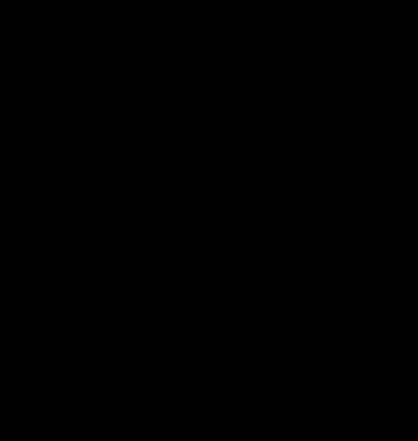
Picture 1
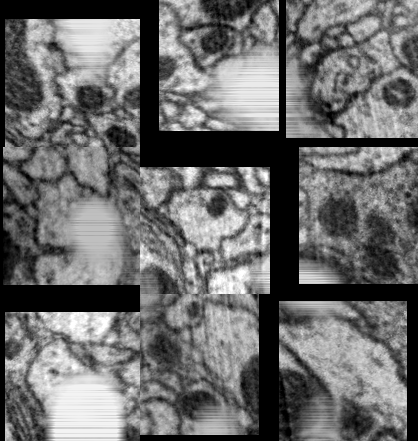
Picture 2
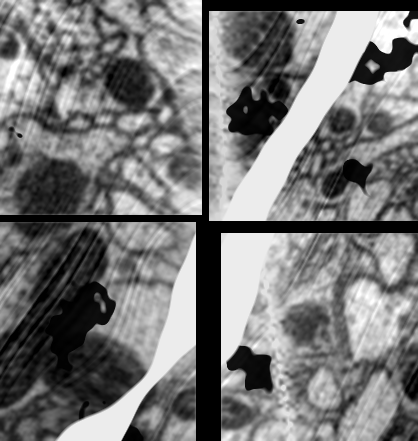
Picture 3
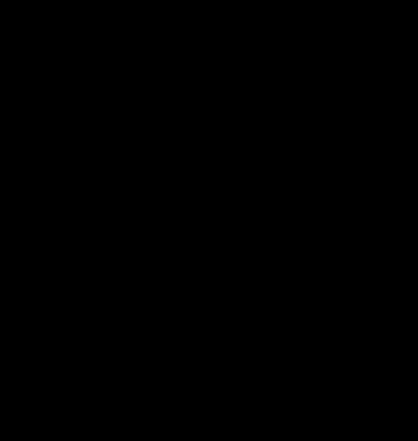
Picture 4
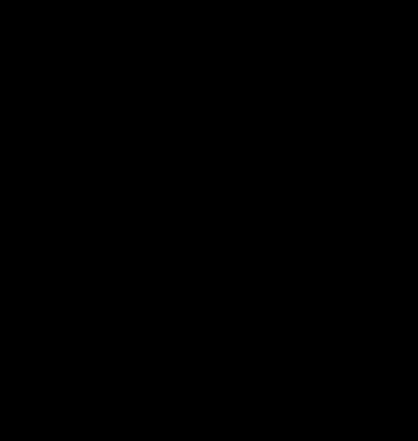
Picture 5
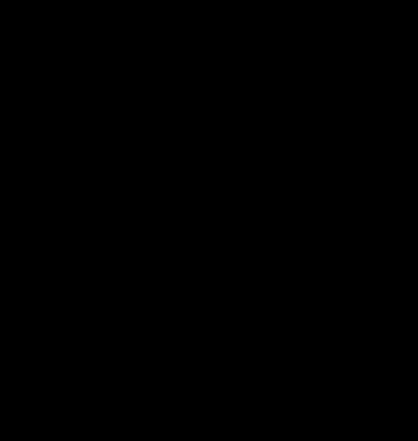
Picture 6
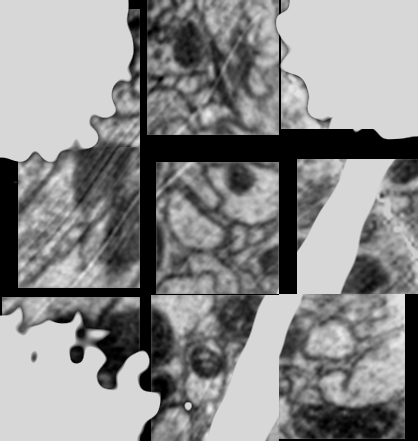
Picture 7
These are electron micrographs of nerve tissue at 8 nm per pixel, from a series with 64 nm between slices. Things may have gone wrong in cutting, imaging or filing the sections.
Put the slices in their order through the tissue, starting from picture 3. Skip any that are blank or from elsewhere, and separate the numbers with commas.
3, 7, 2

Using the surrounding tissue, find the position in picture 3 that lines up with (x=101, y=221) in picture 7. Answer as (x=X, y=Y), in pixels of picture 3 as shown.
(x=46, y=252)

